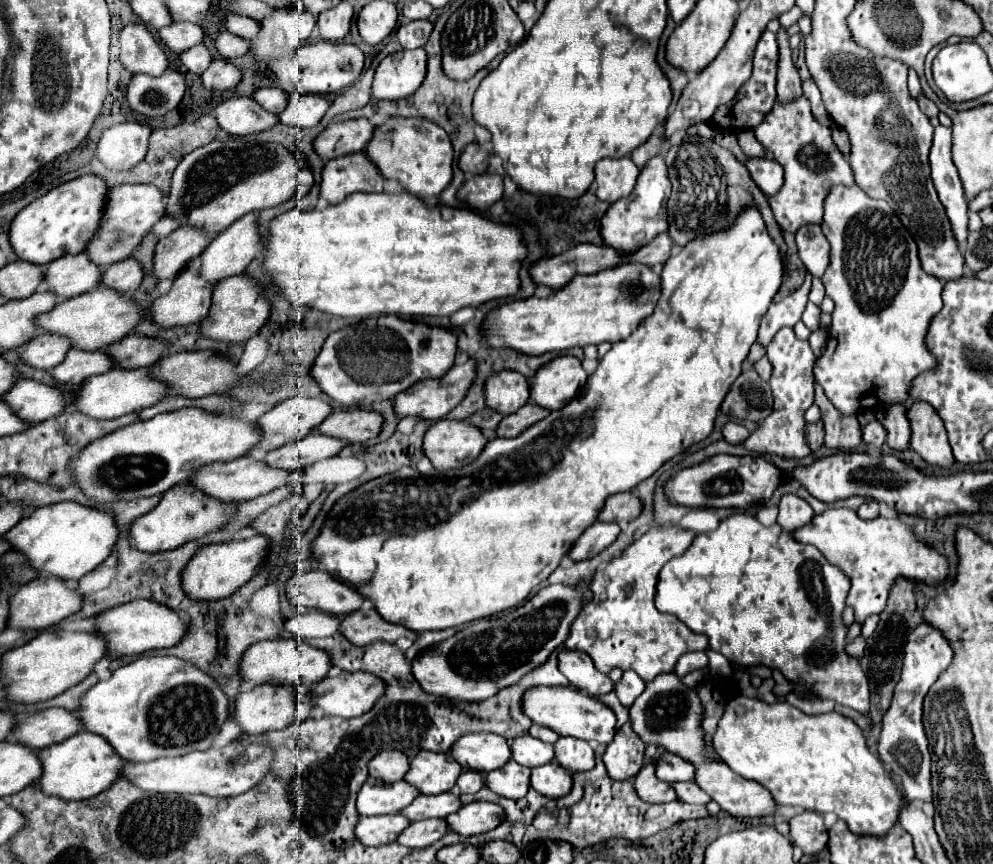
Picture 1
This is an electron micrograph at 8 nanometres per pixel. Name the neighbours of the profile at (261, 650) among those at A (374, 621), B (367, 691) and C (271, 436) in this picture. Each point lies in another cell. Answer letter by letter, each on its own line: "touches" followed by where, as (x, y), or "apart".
A: apart
B: touches (319, 682)
C: apart

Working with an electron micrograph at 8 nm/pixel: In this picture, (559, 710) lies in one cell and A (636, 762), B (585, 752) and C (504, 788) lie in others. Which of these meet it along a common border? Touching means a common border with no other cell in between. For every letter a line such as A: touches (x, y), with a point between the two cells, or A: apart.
A: touches (613, 738)
B: touches (577, 738)
C: apart

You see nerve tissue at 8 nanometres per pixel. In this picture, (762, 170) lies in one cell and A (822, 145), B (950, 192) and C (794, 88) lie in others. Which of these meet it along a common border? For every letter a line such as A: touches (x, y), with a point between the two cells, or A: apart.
A: touches (782, 175)
B: apart
C: apart

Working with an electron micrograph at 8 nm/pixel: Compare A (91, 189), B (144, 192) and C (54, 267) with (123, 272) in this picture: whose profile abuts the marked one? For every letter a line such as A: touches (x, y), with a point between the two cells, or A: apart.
A: apart
B: touches (118, 262)
C: touches (101, 276)

